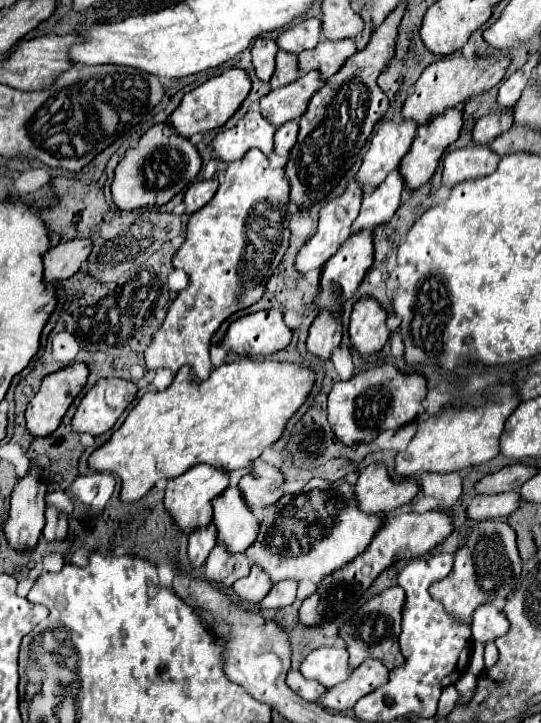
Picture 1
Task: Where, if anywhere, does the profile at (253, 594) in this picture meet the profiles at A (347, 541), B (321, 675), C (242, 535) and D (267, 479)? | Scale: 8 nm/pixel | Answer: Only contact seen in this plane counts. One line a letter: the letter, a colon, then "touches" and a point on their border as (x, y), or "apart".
A: touches (265, 571)
B: apart
C: apart
D: apart

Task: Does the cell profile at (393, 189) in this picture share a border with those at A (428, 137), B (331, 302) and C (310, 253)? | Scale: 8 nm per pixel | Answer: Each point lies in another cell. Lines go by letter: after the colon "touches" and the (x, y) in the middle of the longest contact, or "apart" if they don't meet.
A: touches (402, 176)
B: touches (362, 229)
C: touches (357, 214)

